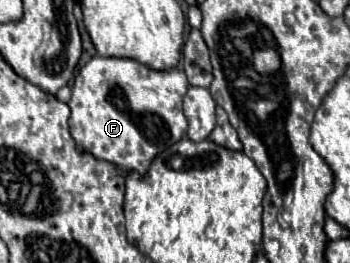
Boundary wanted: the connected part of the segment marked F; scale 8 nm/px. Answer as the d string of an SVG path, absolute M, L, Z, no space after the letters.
M97 55L79 69L71 89L69 127L77 147L119 165L125 173L131 169L145 173L157 153L187 133L183 97L189 83L187 75L177 67L155 71L135 59Z

